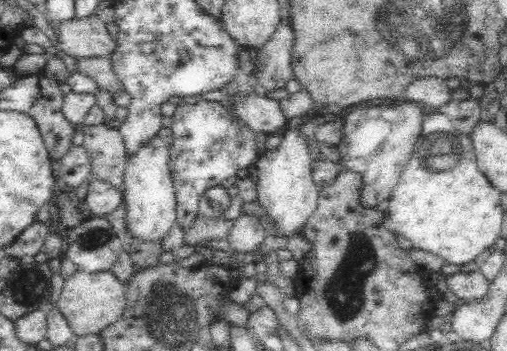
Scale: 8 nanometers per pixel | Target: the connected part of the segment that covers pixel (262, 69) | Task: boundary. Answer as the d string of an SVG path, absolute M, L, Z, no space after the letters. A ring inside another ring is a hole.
M281 17L273 36L259 49L254 74L261 90L273 91L285 87L294 77L292 72L292 51L295 45L295 32L291 17Z

